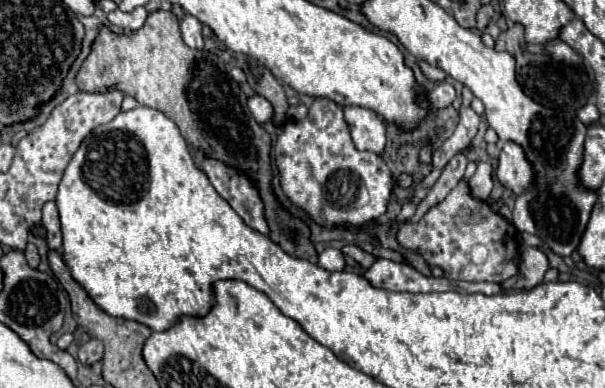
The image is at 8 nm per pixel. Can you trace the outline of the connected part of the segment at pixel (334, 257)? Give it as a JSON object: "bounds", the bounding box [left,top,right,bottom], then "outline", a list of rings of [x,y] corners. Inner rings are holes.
{"bounds":[319,248,345,270],"outline":[[[327,248],[319,254],[319,266],[325,270],[343,270],[345,268],[345,258],[341,250]]]}

